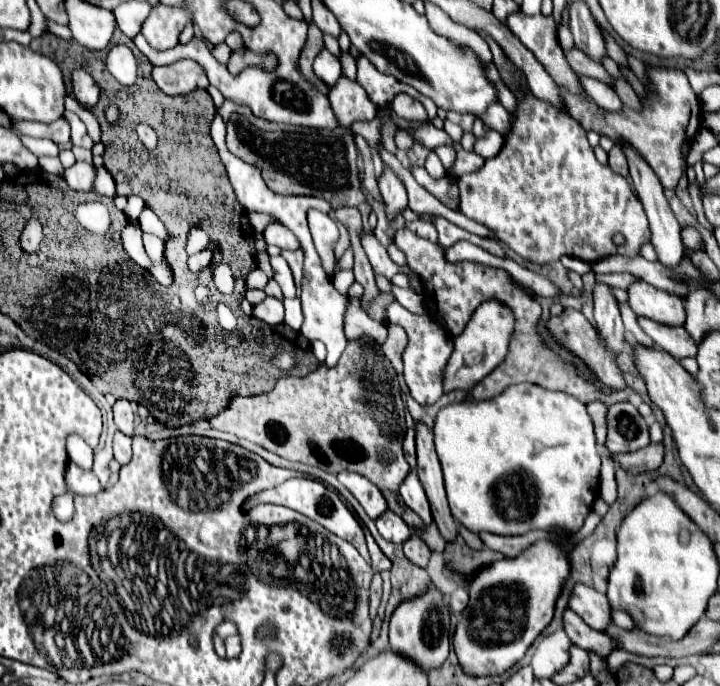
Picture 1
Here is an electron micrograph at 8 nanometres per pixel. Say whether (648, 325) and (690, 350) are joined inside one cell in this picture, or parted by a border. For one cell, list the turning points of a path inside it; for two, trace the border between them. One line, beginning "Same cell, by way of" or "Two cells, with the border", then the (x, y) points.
Same cell, by way of (670, 339)

